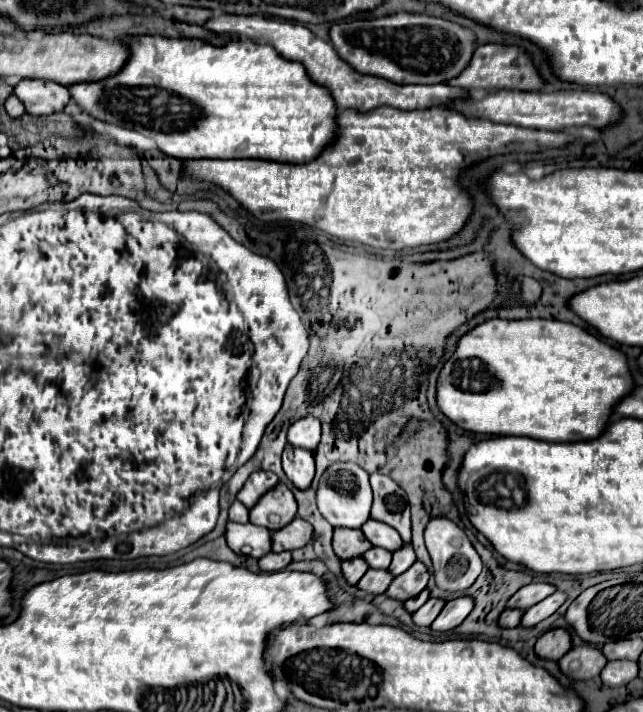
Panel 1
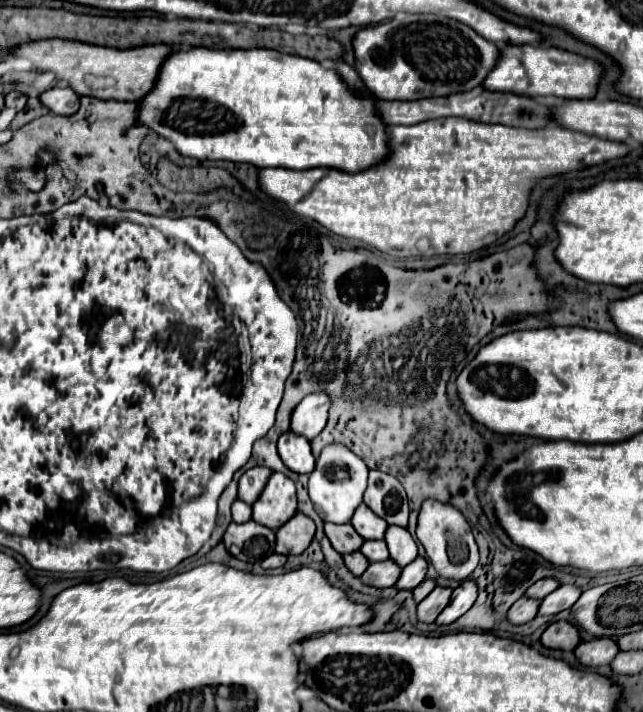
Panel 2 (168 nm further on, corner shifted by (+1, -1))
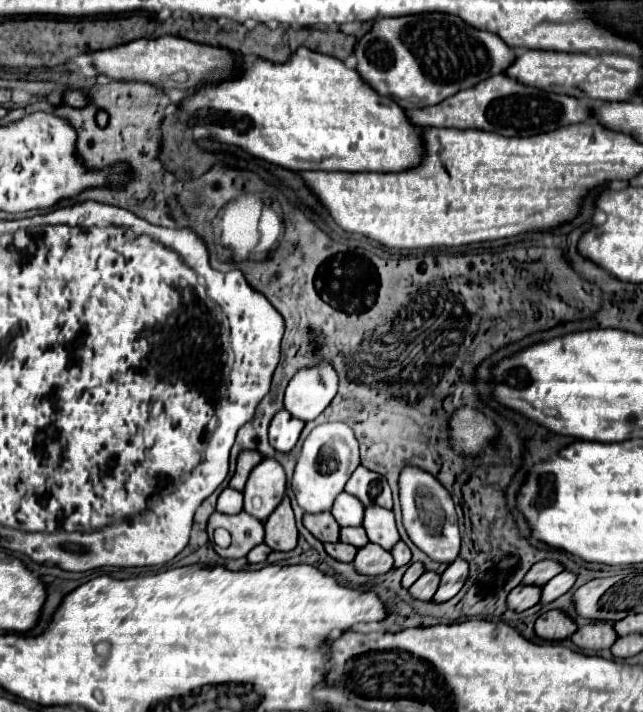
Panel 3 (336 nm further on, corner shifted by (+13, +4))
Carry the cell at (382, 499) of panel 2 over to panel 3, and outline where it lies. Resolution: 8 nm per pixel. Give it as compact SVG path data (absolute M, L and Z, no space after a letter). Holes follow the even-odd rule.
M359 465L355 469L355 473L351 475L351 479L347 481L345 491L351 493L351 495L355 495L365 507L377 505L377 507L393 509L393 497L391 497L389 483L385 479L379 481L379 473L369 471L363 465Z

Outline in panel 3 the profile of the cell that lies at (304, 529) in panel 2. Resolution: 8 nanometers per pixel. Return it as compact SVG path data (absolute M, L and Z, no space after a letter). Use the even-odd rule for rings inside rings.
M285 497L265 521L265 545L269 545L273 551L291 551L297 545L297 537L299 531L295 525L295 515L289 497Z

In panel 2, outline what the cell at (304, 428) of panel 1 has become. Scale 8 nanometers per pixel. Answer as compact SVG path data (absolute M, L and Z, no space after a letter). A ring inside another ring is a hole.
M327 392L307 394L293 410L291 430L295 434L305 436L307 440L313 440L327 424L329 406L331 406L331 398L327 396Z

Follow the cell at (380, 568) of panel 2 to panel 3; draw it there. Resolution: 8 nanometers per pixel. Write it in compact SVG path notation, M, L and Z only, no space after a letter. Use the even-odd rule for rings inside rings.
M369 543L367 547L359 549L353 565L361 575L383 575L393 569L393 557L383 547Z

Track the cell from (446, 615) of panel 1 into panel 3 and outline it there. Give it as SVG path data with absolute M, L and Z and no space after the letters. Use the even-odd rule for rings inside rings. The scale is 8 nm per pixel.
M457 559L457 563L451 563L445 573L441 575L441 585L435 593L435 603L445 603L449 599L453 599L461 587L467 581L467 573L469 573L469 565L463 559Z

